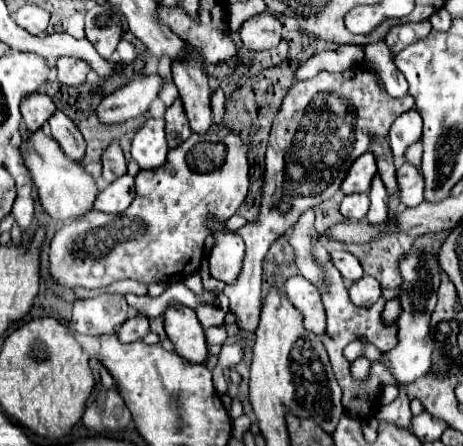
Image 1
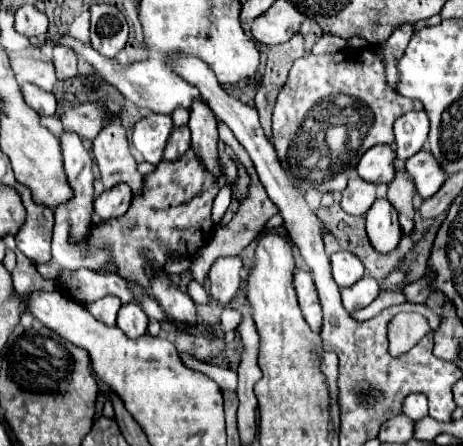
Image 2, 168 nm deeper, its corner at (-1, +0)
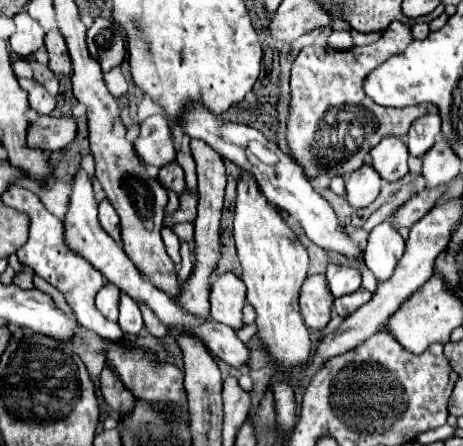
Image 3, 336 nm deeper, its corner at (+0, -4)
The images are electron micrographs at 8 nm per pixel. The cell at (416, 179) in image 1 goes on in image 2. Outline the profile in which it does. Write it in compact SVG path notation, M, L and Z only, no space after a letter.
M420 151L414 157L410 157L406 161L406 171L414 179L416 193L422 199L432 197L440 189L440 185L444 183L444 173L440 173L436 159L428 151Z

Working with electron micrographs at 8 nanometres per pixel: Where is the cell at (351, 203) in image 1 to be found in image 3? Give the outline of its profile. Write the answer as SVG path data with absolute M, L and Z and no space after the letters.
M363 163L357 171L353 171L347 177L345 187L347 187L347 201L353 207L361 209L361 207L371 205L377 199L379 189L381 189L381 177L379 173L375 173L371 165Z

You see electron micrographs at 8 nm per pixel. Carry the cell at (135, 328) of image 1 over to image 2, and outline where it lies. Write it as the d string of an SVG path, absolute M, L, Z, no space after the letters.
M128 303L128 305L122 305L120 313L118 313L118 327L124 329L124 333L130 337L130 339L138 339L140 335L146 335L146 329L148 329L148 315L142 311L140 305L136 303Z

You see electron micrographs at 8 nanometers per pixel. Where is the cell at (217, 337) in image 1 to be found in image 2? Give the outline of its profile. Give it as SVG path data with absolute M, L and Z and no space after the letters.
M228 309L222 311L222 319L220 319L220 331L222 333L234 331L238 323L240 323L240 313L238 311L228 311Z

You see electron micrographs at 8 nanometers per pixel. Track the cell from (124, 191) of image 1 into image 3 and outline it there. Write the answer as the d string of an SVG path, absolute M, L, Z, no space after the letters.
M105 199L99 203L99 223L103 225L103 229L117 241L121 243L121 227L119 227L119 217L113 209L113 205Z

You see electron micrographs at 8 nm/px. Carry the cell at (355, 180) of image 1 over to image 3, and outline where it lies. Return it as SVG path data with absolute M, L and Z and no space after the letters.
M383 137L375 149L371 149L375 171L389 183L399 181L409 173L407 145L403 137Z

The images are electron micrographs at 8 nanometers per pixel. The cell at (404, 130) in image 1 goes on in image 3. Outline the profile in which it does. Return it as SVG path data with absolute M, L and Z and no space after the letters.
M423 115L413 121L407 133L407 147L411 155L425 155L433 143L437 141L441 131L441 117L439 115Z

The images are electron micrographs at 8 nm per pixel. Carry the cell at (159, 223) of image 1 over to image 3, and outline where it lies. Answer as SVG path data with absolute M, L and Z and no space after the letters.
M183 193L183 197L179 197L181 207L177 213L165 217L165 225L173 227L177 223L185 223L185 221L193 221L195 213L197 213L197 193Z

